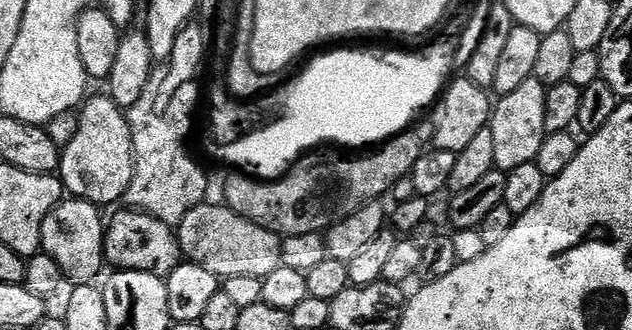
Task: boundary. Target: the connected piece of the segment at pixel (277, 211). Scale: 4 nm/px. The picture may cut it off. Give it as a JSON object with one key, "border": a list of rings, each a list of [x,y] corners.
{"border":[[[415,122],[394,138],[361,153],[347,153],[342,149],[318,149],[307,153],[285,175],[269,181],[230,175],[222,187],[221,202],[240,217],[279,237],[322,235],[332,225],[344,221],[344,217],[356,213],[356,209],[381,200],[381,195],[388,194],[401,179],[403,182],[409,176],[416,161],[420,161],[434,141],[433,122],[422,122]]]}

